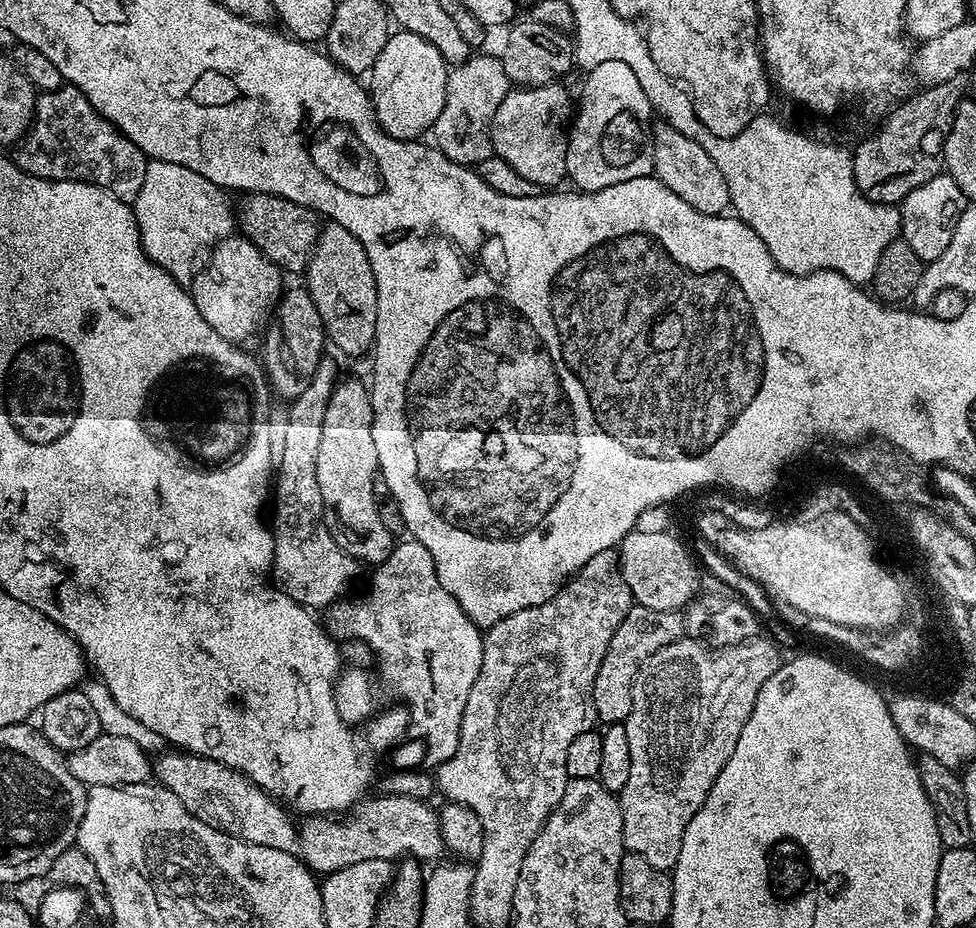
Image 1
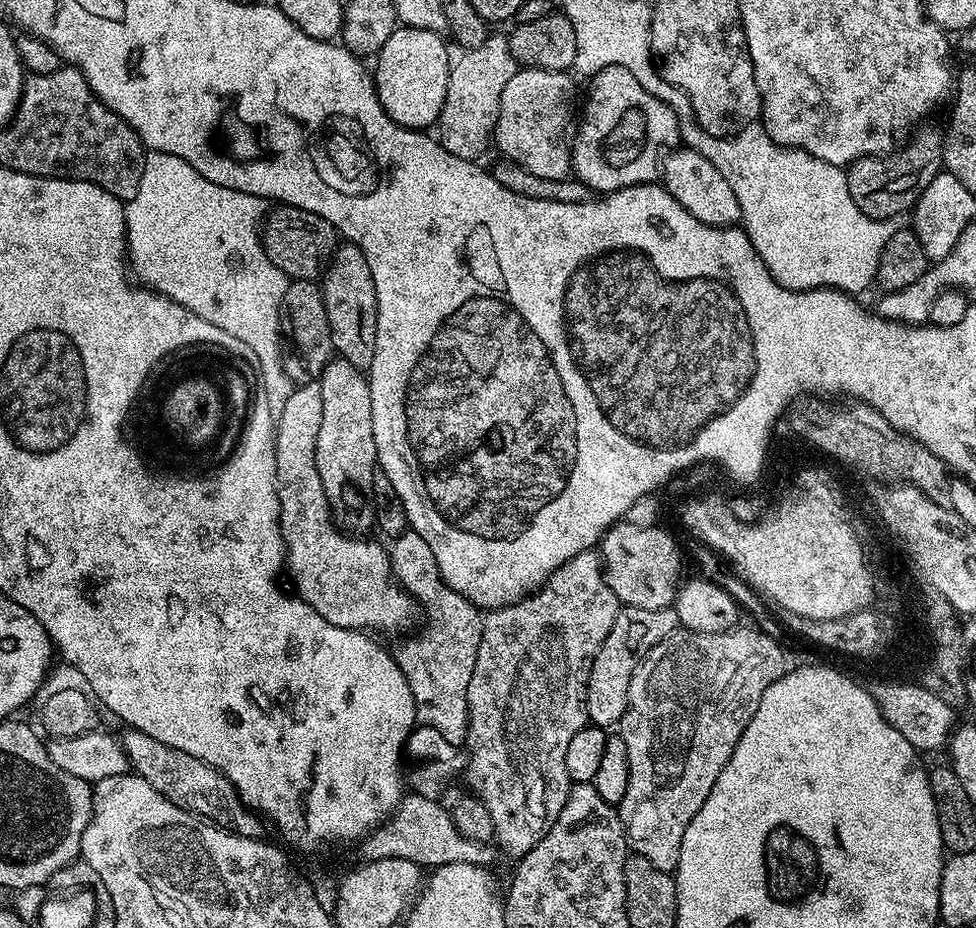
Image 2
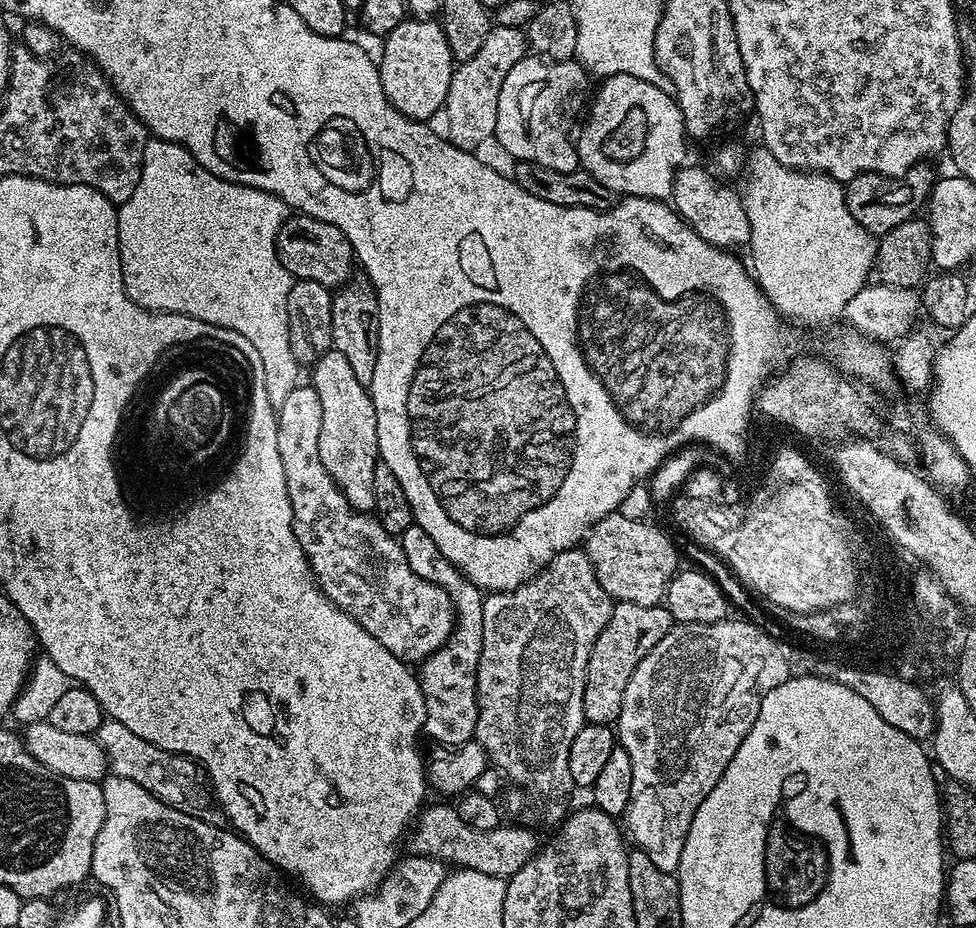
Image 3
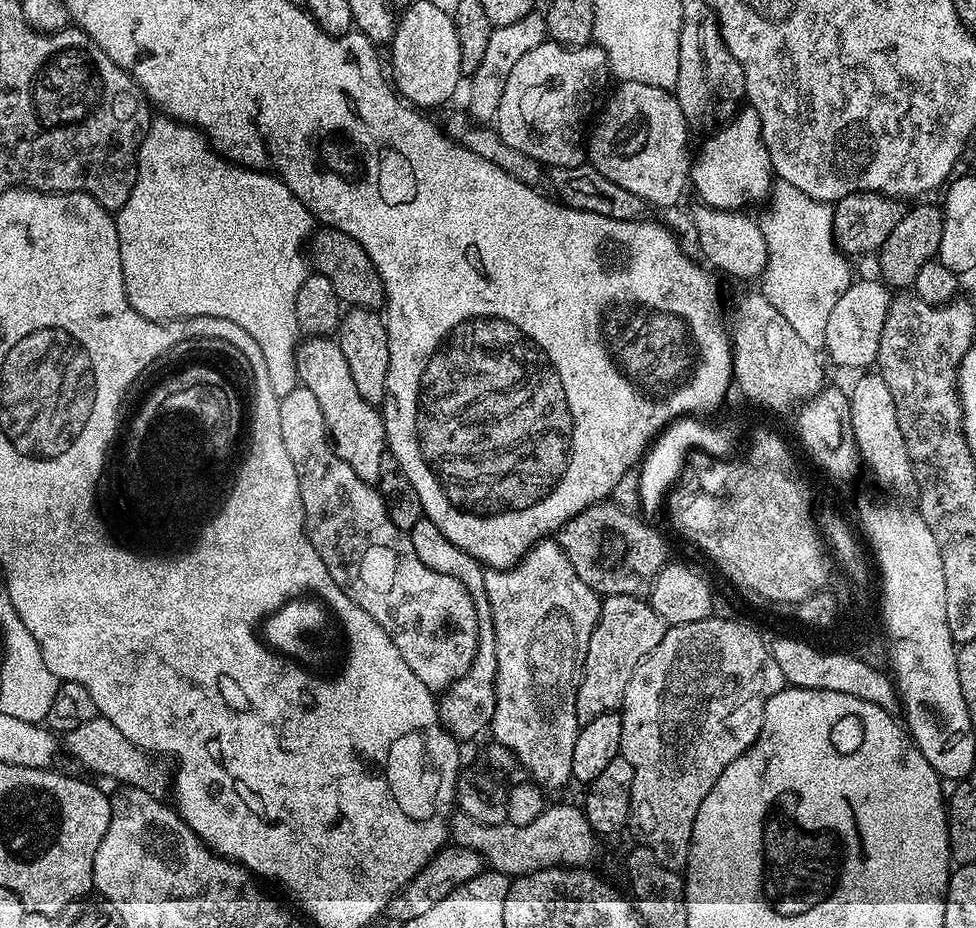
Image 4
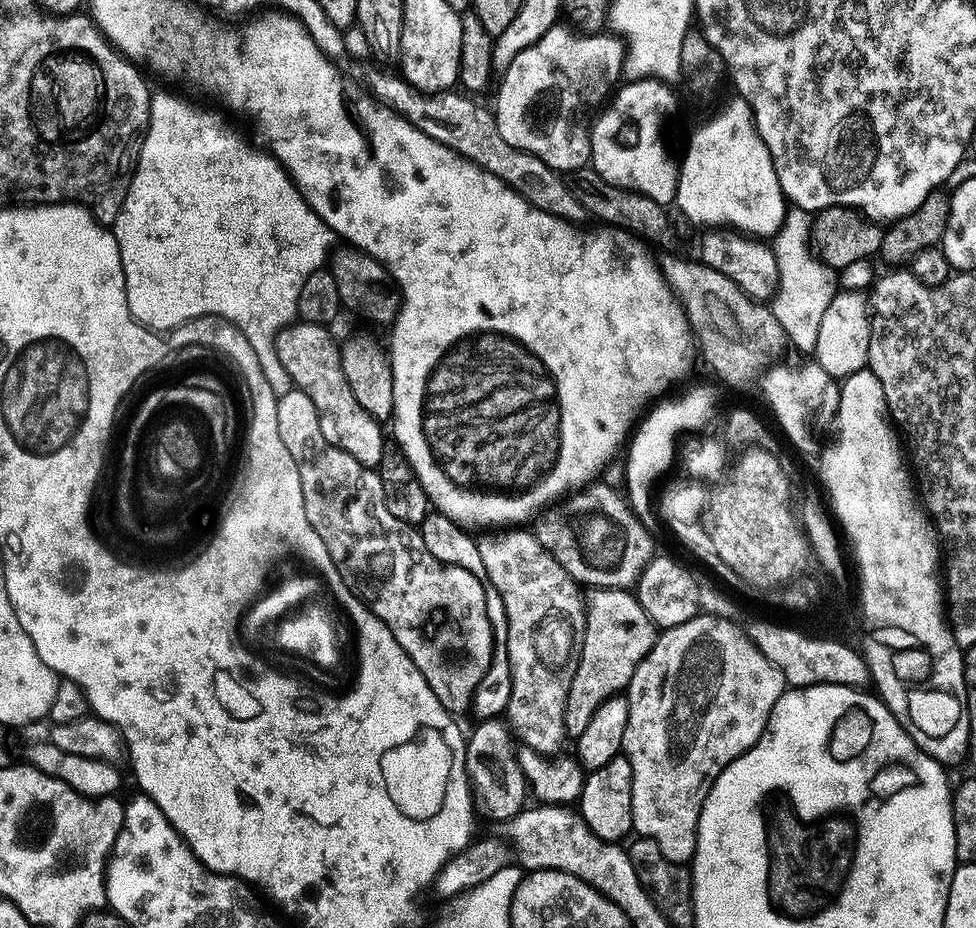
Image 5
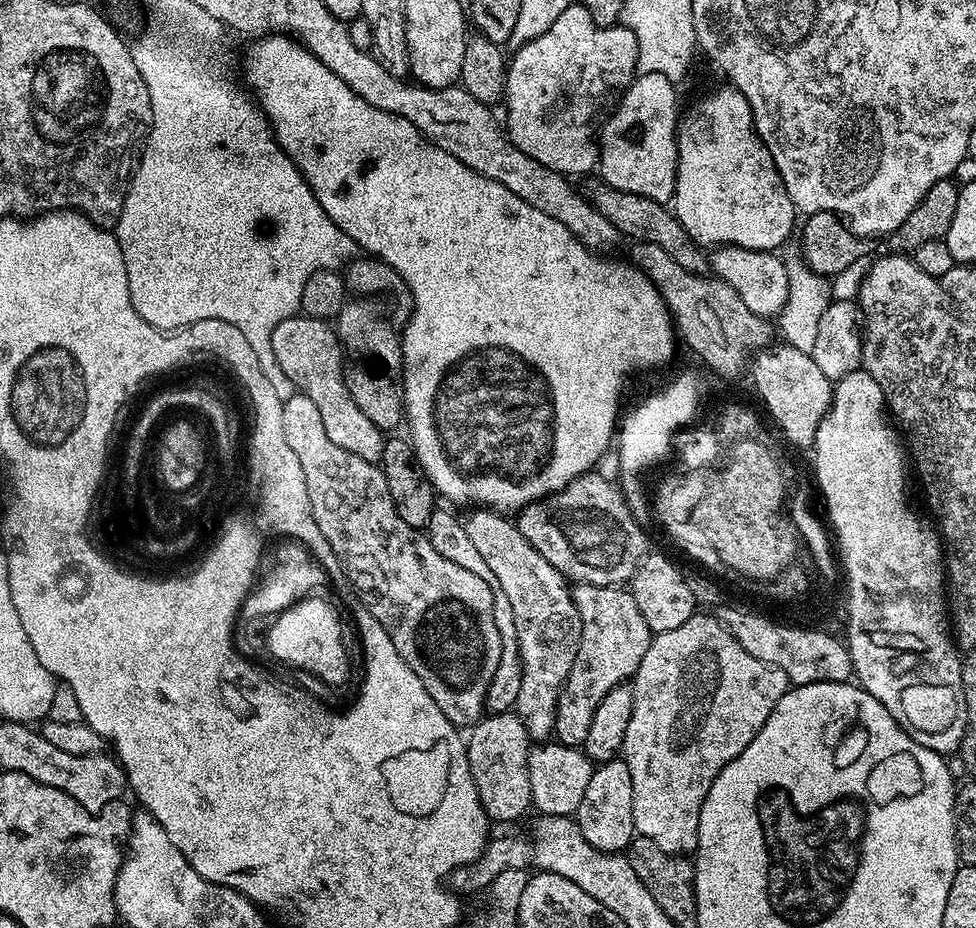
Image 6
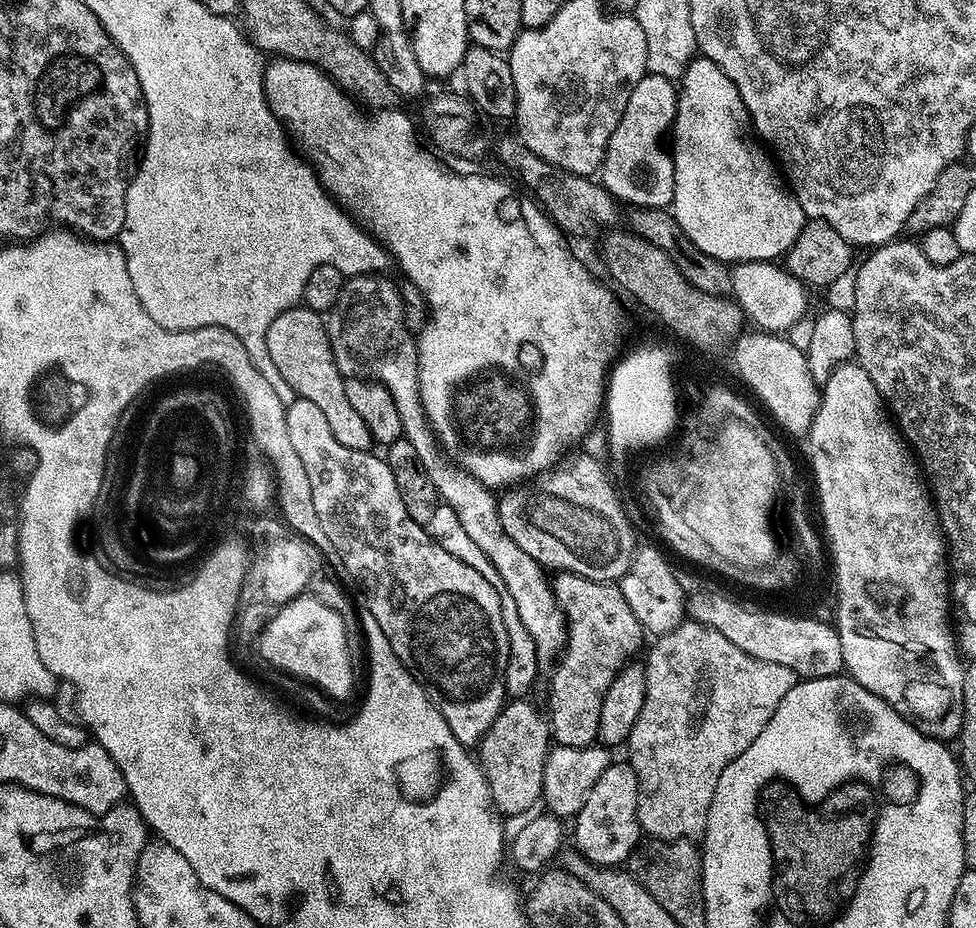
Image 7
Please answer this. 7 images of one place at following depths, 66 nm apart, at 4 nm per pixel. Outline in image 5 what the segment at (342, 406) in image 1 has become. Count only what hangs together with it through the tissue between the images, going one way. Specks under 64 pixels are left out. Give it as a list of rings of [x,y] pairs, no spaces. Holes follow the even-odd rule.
[[[307,322],[289,324],[277,336],[278,360],[282,362],[282,366],[286,366],[289,381],[299,388],[302,394],[310,397],[310,402],[314,402],[314,410],[320,416],[322,434],[326,438],[326,442],[338,446],[338,450],[346,450],[346,454],[350,454],[350,458],[354,458],[362,466],[373,470],[379,469],[380,459],[386,447],[384,432],[380,429],[383,428],[381,421],[366,414],[366,410],[362,410],[362,405],[358,403],[358,398],[354,398],[353,392],[350,391],[350,382],[346,382],[346,374],[342,374],[340,344],[328,331],[329,329],[323,324]]]

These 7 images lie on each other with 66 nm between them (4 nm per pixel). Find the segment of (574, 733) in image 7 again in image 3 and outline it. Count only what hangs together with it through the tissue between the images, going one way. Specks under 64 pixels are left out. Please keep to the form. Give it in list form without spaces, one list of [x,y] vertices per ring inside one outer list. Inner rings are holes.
[[[625,600],[613,603],[610,622],[602,626],[602,634],[598,634],[590,650],[582,698],[587,723],[615,725],[620,719],[622,698],[626,698],[626,682],[630,682],[630,674],[634,674],[634,670],[638,670],[638,662],[642,662],[642,658],[646,658],[646,654],[650,654],[650,650],[662,642],[673,623],[670,610],[660,604],[638,606],[638,602]]]

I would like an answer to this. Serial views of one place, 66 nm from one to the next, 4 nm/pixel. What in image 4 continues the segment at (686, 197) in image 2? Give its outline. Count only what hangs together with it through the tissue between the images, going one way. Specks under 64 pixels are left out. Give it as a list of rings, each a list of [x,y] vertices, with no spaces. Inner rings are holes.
[[[699,207],[692,212],[692,224],[696,227],[700,252],[709,260],[707,263],[717,273],[725,272],[726,275],[737,276],[740,280],[748,280],[751,276],[759,277],[767,265],[767,246],[759,223],[755,219],[752,221],[744,210]]]

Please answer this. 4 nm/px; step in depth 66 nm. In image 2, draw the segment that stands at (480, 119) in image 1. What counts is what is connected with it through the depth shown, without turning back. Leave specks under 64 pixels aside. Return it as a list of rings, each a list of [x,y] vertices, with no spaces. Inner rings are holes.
[[[489,35],[486,42],[477,48],[469,48],[459,53],[461,56],[451,61],[448,69],[448,81],[446,82],[446,102],[440,111],[438,121],[438,143],[443,148],[450,150],[450,154],[458,154],[458,158],[479,161],[480,155],[487,150],[488,144],[493,143],[496,123],[498,122],[498,110],[500,109],[500,99],[502,90],[510,78],[518,71],[518,61],[512,57],[512,51],[507,39],[502,35]]]

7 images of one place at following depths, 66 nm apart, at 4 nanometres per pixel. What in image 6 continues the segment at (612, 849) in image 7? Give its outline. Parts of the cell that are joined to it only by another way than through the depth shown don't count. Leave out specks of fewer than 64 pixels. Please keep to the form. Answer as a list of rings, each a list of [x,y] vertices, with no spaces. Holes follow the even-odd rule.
[[[623,758],[606,760],[593,767],[586,794],[582,794],[574,819],[590,846],[603,852],[623,853],[627,849],[637,831],[634,826],[634,786],[630,782],[630,766],[626,766]]]

